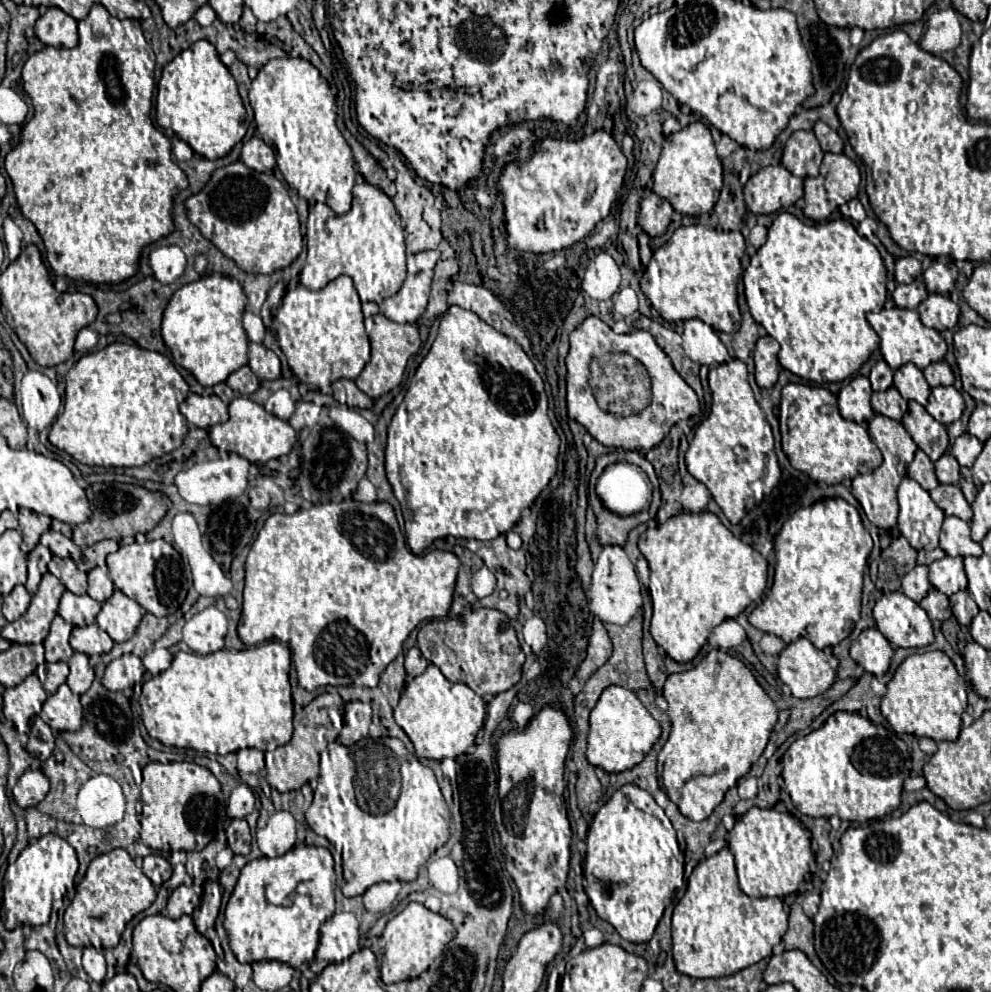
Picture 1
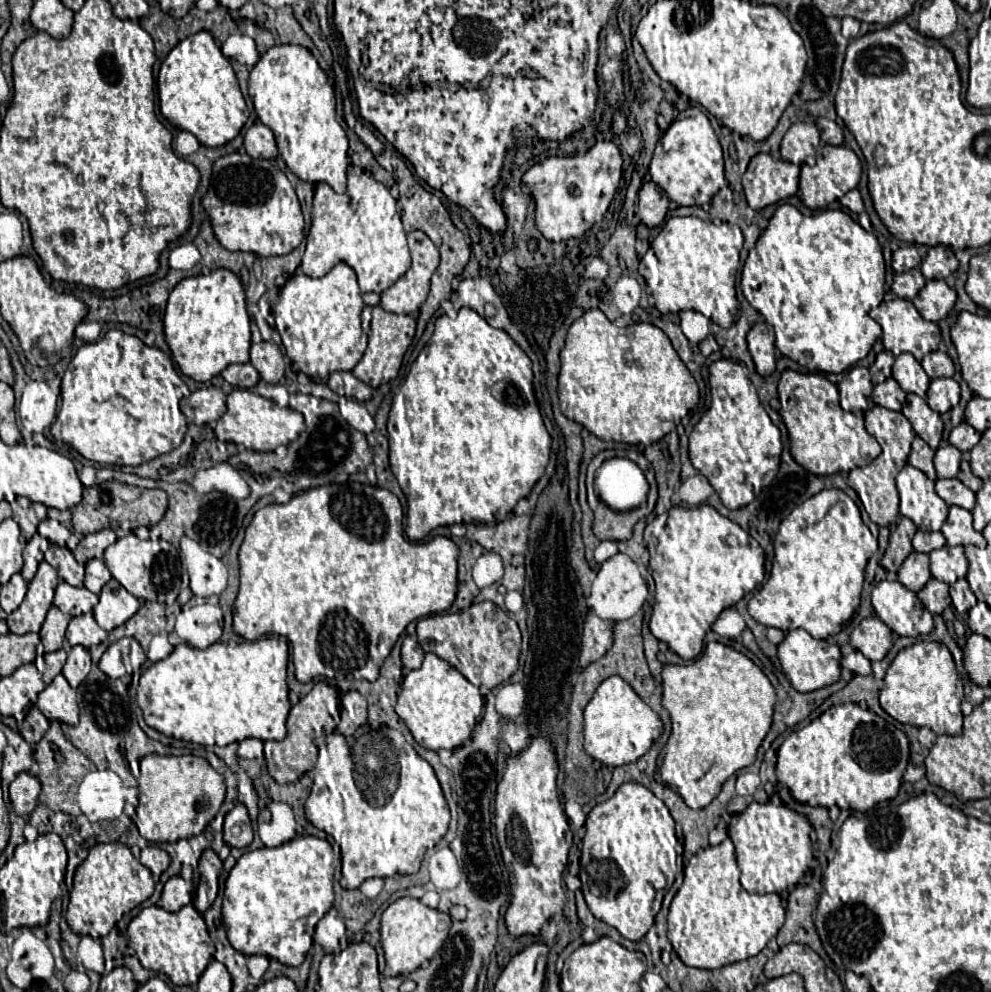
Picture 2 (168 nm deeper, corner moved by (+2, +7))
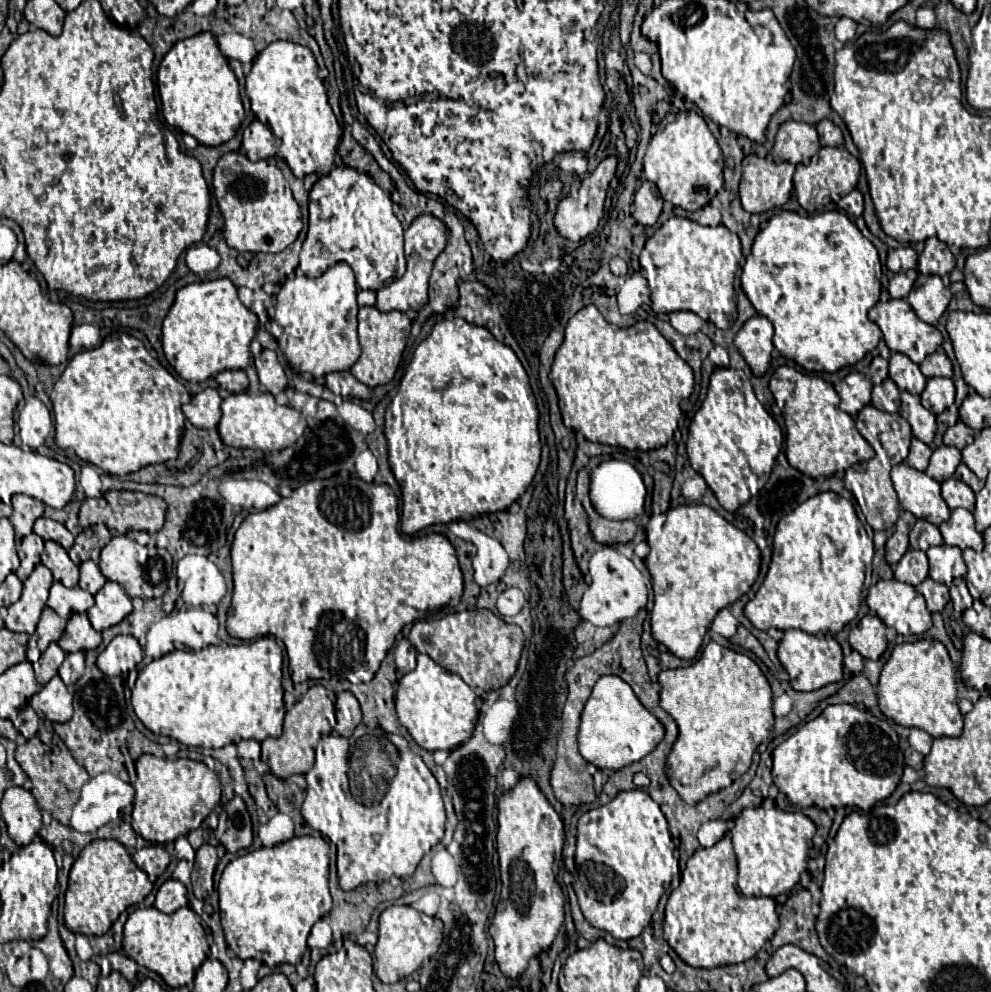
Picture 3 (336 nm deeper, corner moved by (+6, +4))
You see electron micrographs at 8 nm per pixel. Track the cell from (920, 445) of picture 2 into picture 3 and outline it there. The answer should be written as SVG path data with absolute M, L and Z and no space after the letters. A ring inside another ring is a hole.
M913 438L911 440L911 448L909 448L909 456L907 456L907 464L913 466L915 470L927 470L927 464L929 464L929 458L931 458L931 448L927 444L923 444L921 440Z

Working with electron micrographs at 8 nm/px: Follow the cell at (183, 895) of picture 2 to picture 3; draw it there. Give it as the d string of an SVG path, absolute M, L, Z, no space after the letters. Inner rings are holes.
M167 880L159 890L157 890L157 898L155 898L155 908L171 914L177 908L187 906L187 888L179 882L179 880Z

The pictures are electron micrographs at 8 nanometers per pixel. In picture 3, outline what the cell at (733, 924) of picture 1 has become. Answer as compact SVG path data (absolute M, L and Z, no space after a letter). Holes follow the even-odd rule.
M721 838L711 848L699 848L689 860L681 874L681 884L671 893L665 906L663 938L677 952L677 956L695 968L717 968L727 964L739 964L751 960L767 940L779 928L779 915L774 898L745 898L737 888L737 860L731 846L731 838Z

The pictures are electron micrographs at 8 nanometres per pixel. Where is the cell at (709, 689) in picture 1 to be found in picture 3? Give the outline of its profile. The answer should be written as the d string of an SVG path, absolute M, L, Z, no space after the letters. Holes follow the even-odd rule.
M709 642L699 660L687 668L659 672L661 708L673 716L679 736L667 756L667 776L677 794L689 804L697 804L713 792L727 788L735 778L745 774L751 766L751 756L757 746L769 736L773 728L773 696L771 686L759 666L745 654Z

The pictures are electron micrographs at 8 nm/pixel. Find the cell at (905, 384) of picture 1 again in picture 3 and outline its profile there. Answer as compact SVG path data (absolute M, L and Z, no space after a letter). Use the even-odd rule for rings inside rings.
M891 354L889 358L889 378L897 384L897 388L903 392L913 392L913 394L921 394L925 388L925 376L921 374L919 366L909 360L905 354Z

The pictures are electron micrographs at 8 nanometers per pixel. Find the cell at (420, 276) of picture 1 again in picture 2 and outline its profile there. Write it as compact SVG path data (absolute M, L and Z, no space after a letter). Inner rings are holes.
M411 231L407 235L413 265L389 289L381 293L381 307L391 313L417 315L421 303L429 293L429 279L439 265L439 249L425 231Z

